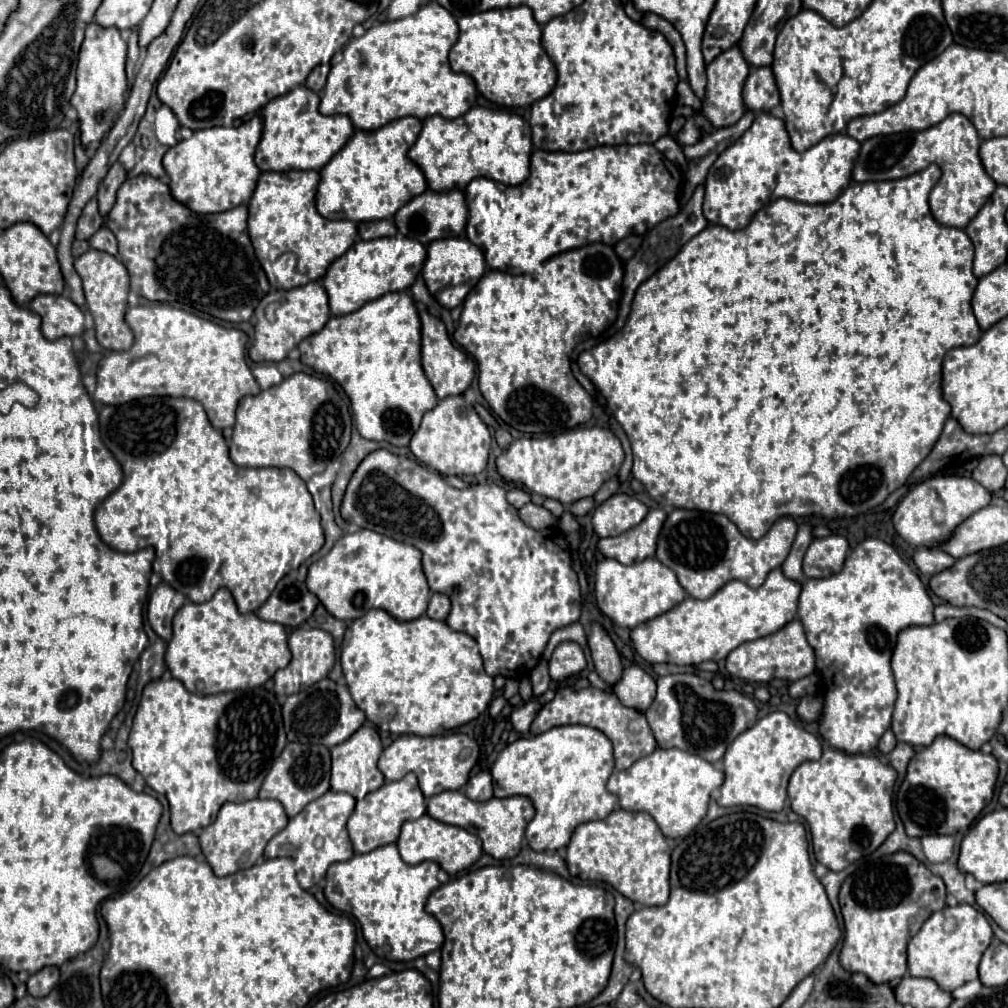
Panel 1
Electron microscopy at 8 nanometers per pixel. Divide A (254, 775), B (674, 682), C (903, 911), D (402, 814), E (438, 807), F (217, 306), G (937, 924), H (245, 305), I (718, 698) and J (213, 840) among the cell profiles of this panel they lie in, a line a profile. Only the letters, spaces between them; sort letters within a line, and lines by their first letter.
A
B I
C
D
E
F H
G
J

